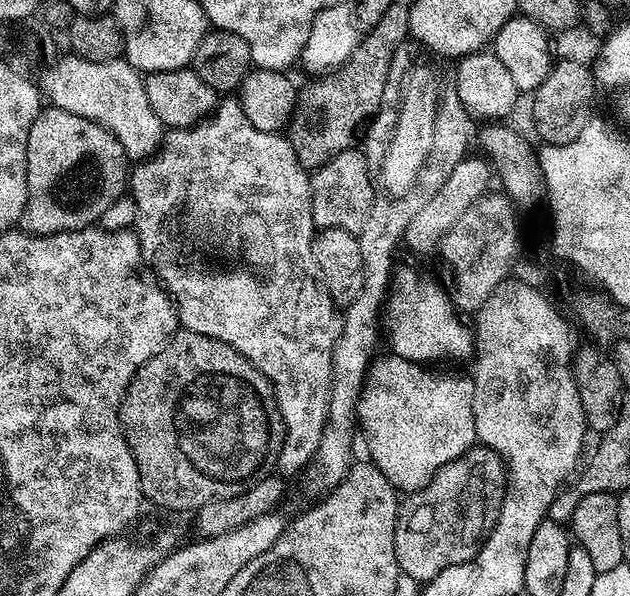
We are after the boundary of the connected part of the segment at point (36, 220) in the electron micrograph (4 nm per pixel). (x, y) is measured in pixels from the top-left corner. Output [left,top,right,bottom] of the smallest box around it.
[20,106,128,236]

